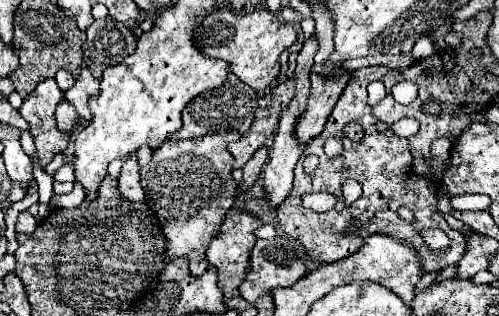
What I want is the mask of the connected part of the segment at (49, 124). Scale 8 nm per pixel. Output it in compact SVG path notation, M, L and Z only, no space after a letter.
M48 78L44 84L38 84L36 90L20 106L22 118L28 122L30 132L36 144L36 156L40 166L52 162L56 154L62 154L68 148L70 134L62 132L56 126L56 106L64 100L64 92L58 90L56 80Z

